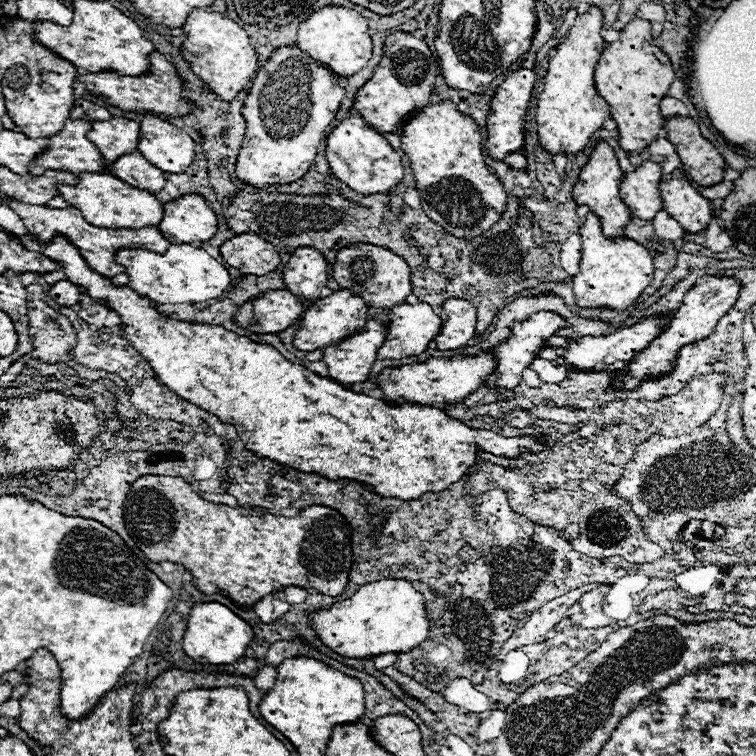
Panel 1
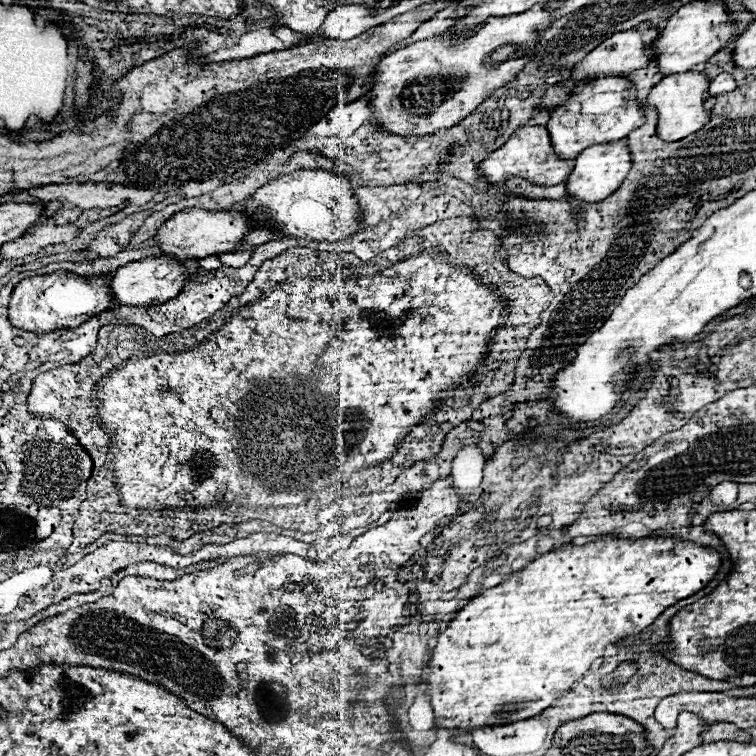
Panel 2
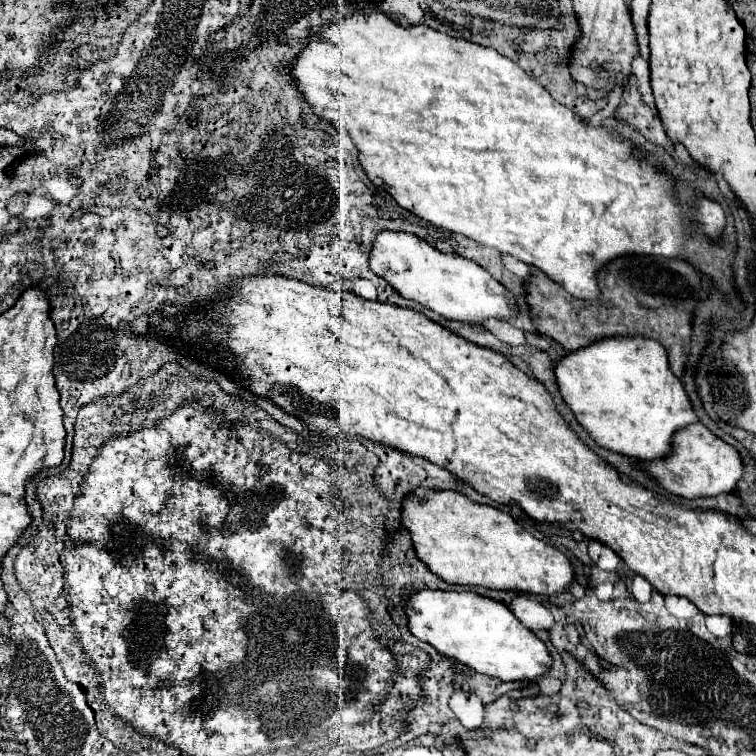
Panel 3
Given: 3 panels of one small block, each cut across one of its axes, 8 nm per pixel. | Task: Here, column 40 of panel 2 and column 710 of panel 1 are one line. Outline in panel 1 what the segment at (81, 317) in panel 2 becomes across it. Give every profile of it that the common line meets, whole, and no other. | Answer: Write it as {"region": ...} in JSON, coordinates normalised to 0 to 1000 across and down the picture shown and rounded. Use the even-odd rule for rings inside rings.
{"region":[[[929,365],[929,368],[923,368],[918,381],[905,392],[899,407],[889,418],[889,426],[881,431],[881,437],[852,466],[847,466],[847,471],[841,471],[841,476],[828,481],[831,495],[825,497],[825,511],[831,516],[839,516],[847,508],[847,503],[854,503],[860,497],[873,497],[878,492],[889,492],[897,463],[905,455],[915,455],[921,450],[939,444],[944,439],[944,431],[950,429],[950,423],[955,418],[960,418],[963,410],[976,397],[979,381],[981,381],[979,370],[968,368],[968,365]]]}

